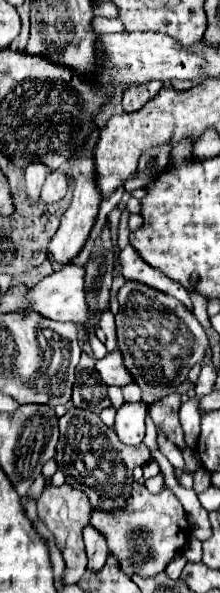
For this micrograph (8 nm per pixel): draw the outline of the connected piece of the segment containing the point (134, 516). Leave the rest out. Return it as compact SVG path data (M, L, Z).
M135 482L135 490L127 500L127 506L119 514L103 514L95 510L91 514L91 524L107 538L109 550L119 558L123 570L131 576L133 572L143 576L153 576L167 568L169 560L181 550L187 542L191 530L187 522L187 514L177 500L177 496L165 486L159 494L149 494L147 488Z

